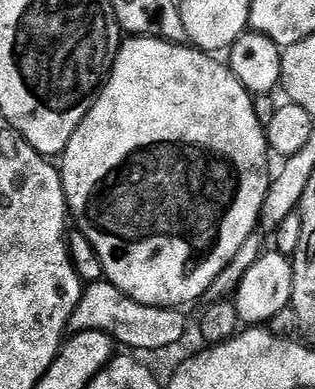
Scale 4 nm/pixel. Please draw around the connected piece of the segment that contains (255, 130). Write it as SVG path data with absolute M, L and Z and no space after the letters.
M126 37L121 43L121 51L117 54L113 70L94 97L91 112L83 116L83 124L75 128L75 136L71 136L64 154L59 158L61 183L69 213L75 226L77 222L76 229L87 236L91 248L99 256L104 281L115 284L119 292L131 296L131 300L139 304L186 308L192 302L199 301L213 285L218 285L220 274L235 259L243 242L258 229L257 222L259 226L262 221L261 210L265 207L271 181L269 141L265 138L264 125L255 116L254 95L246 90L224 61L217 61L221 60L188 44L164 42L158 38Z

